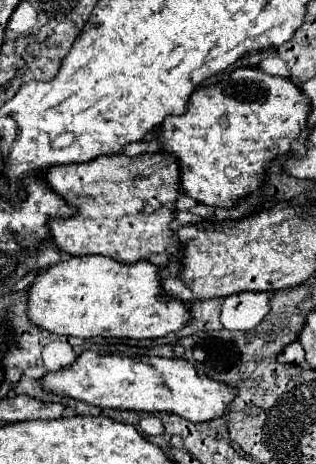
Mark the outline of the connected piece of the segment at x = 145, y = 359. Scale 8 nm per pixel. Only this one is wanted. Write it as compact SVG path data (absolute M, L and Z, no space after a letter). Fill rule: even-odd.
M85 350L73 366L43 376L43 386L49 392L71 396L75 400L101 406L135 412L171 412L191 422L207 422L225 414L237 388L221 384L209 376L199 376L197 370L183 358L159 358L159 356L117 356Z

